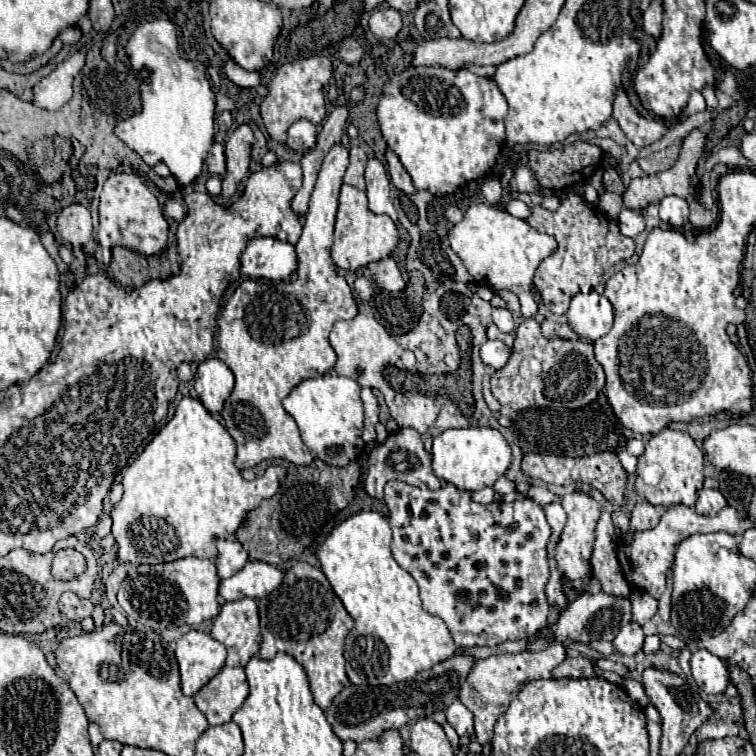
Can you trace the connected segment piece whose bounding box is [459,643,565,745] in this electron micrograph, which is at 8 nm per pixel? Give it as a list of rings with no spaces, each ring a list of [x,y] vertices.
[[[549,643],[541,651],[501,653],[487,659],[477,659],[471,667],[465,683],[459,689],[459,701],[475,715],[475,735],[481,745],[489,745],[493,739],[495,721],[509,709],[509,703],[517,697],[525,683],[535,679],[549,679],[555,665],[565,659],[565,647],[561,643]]]

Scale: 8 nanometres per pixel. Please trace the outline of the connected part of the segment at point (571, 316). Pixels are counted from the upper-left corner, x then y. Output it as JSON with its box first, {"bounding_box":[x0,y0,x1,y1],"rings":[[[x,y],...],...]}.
{"bounding_box":[567,291,613,343],"rings":[[[595,291],[579,293],[571,299],[567,323],[581,339],[593,343],[595,339],[607,335],[607,331],[611,329],[613,307],[603,295]]]}

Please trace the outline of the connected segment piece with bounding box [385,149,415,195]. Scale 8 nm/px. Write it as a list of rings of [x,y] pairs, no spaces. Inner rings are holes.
[[[391,149],[385,151],[385,163],[387,163],[387,173],[389,173],[389,177],[391,177],[391,183],[393,183],[397,189],[401,189],[403,193],[407,193],[407,195],[409,195],[409,193],[415,193],[415,187],[413,187],[413,183],[411,183],[409,173],[403,169],[399,157],[397,157]]]

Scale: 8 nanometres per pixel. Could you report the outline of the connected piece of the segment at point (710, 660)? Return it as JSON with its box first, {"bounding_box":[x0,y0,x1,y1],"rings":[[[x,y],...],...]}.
{"bounding_box":[691,649,729,693],"rings":[[[697,649],[691,655],[691,675],[705,693],[723,693],[729,685],[727,665],[707,649]]]}

